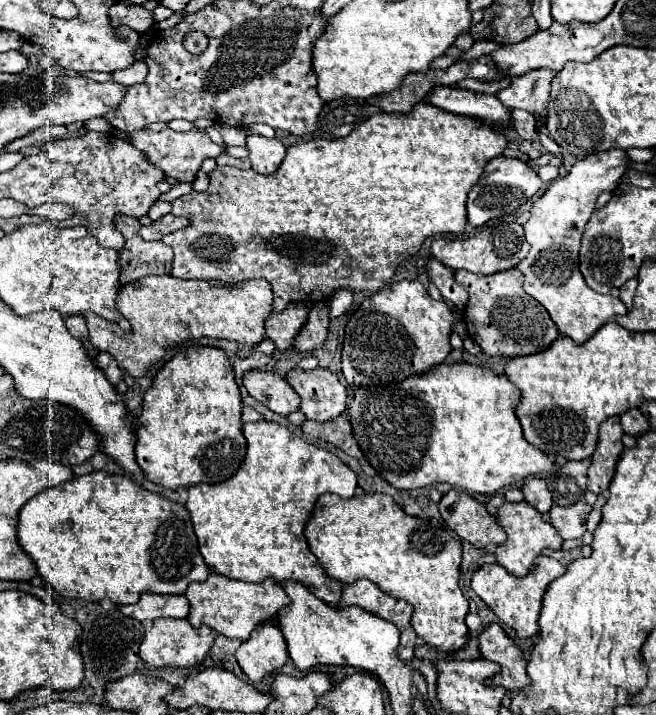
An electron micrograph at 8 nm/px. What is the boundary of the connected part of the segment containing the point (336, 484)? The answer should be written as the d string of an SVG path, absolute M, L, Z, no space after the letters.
M270 421L244 423L244 437L248 441L246 459L230 479L218 485L202 483L202 485L192 485L188 489L190 495L186 501L186 509L190 513L194 533L198 537L200 553L214 571L230 579L252 581L252 583L262 583L264 579L274 579L274 581L296 579L302 581L312 591L312 595L336 607L344 585L332 579L322 569L320 561L308 547L308 541L304 537L304 527L312 517L316 499L322 493L348 495L348 497L356 495L358 487L356 473L348 465L344 465L332 451L296 437L292 431L288 431L284 425L278 423Z

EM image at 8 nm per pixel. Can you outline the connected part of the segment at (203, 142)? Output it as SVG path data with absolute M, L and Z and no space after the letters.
M140 129L130 135L130 141L134 147L138 147L150 159L150 163L160 167L168 177L174 177L176 181L184 181L184 183L192 183L196 179L196 173L200 171L200 165L204 159L216 159L218 155L224 153L224 149L220 145L212 143L204 133L200 133L196 129L192 129L188 133L176 133L170 129L154 133L154 131Z

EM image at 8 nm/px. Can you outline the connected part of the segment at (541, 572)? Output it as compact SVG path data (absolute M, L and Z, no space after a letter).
M540 555L534 561L534 567L530 569L530 573L524 575L524 577L514 577L512 573L508 573L498 563L484 565L474 573L472 589L496 613L496 617L500 621L504 621L506 625L510 625L516 631L516 635L520 639L528 639L528 637L534 637L540 629L538 627L538 617L540 617L540 609L542 609L542 597L544 597L548 585L554 579L562 577L564 573L566 573L566 567L560 561Z

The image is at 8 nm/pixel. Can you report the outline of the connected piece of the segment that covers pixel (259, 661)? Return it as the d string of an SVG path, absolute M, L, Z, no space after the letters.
M260 623L248 641L244 641L238 651L236 659L242 671L254 681L262 681L266 675L278 671L286 661L286 641L282 631L274 623Z

